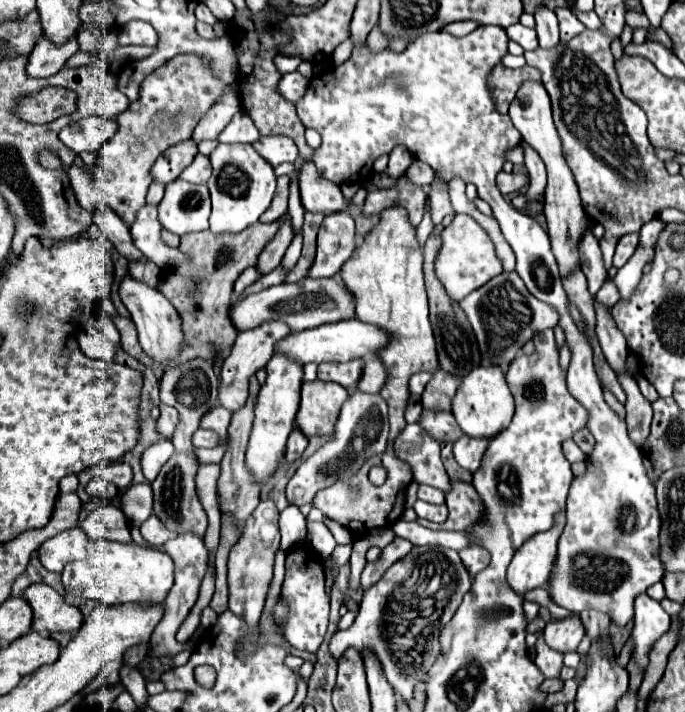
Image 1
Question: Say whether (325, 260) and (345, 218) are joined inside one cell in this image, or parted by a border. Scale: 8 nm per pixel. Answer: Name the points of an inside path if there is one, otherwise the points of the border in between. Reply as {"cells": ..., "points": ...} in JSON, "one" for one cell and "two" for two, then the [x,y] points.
{"cells":"one","points":[[346,252]]}

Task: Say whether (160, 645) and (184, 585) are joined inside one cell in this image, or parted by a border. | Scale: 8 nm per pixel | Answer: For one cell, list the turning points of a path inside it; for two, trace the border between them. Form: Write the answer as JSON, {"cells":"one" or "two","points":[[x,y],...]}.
{"cells":"one","points":[[167,629]]}

